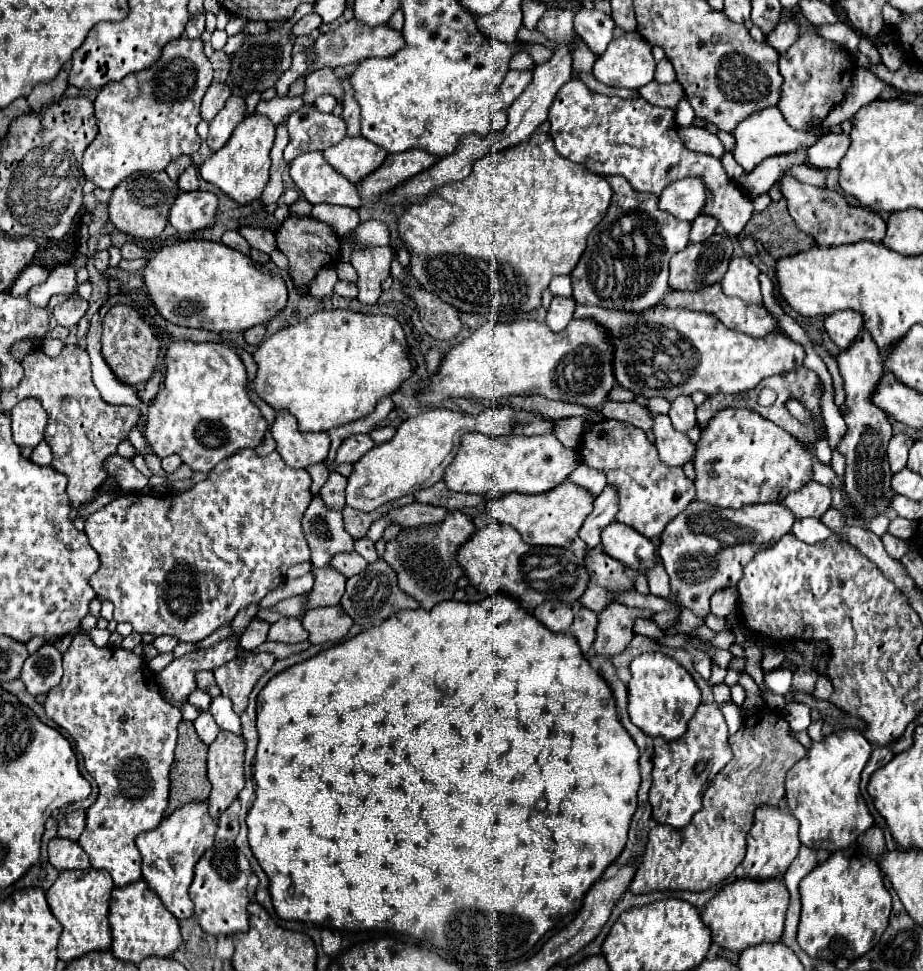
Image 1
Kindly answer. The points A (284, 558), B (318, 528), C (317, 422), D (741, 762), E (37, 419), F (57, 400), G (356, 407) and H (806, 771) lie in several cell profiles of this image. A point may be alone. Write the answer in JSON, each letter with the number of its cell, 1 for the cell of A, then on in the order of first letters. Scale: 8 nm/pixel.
{"A":1,"B":2,"C":3,"D":4,"E":5,"F":6,"G":3,"H":7}

